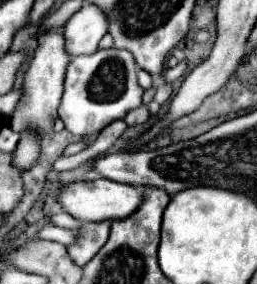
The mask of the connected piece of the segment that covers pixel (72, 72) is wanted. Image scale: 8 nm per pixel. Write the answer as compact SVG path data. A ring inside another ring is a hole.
M99 49L91 55L73 57L65 77L65 93L59 105L59 117L65 129L77 137L99 133L115 119L123 119L131 109L141 105L143 89L137 83L137 65L125 49Z

